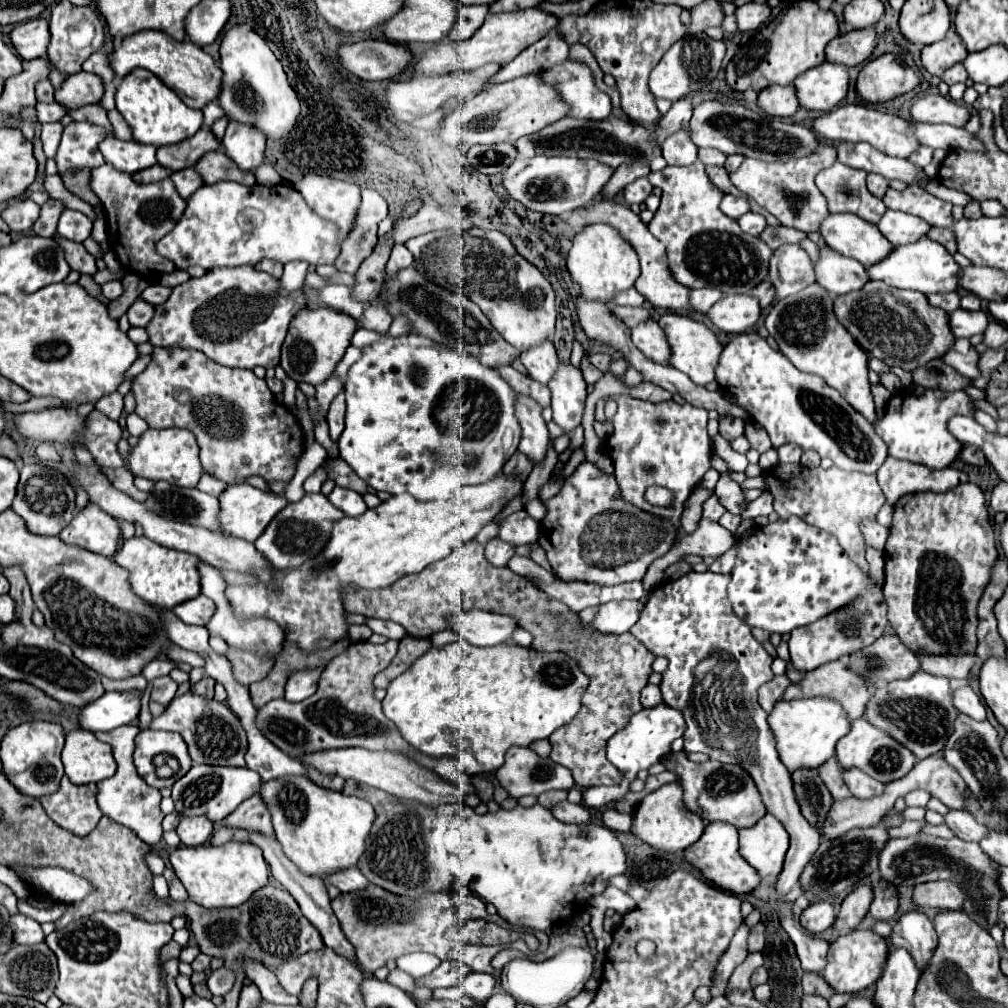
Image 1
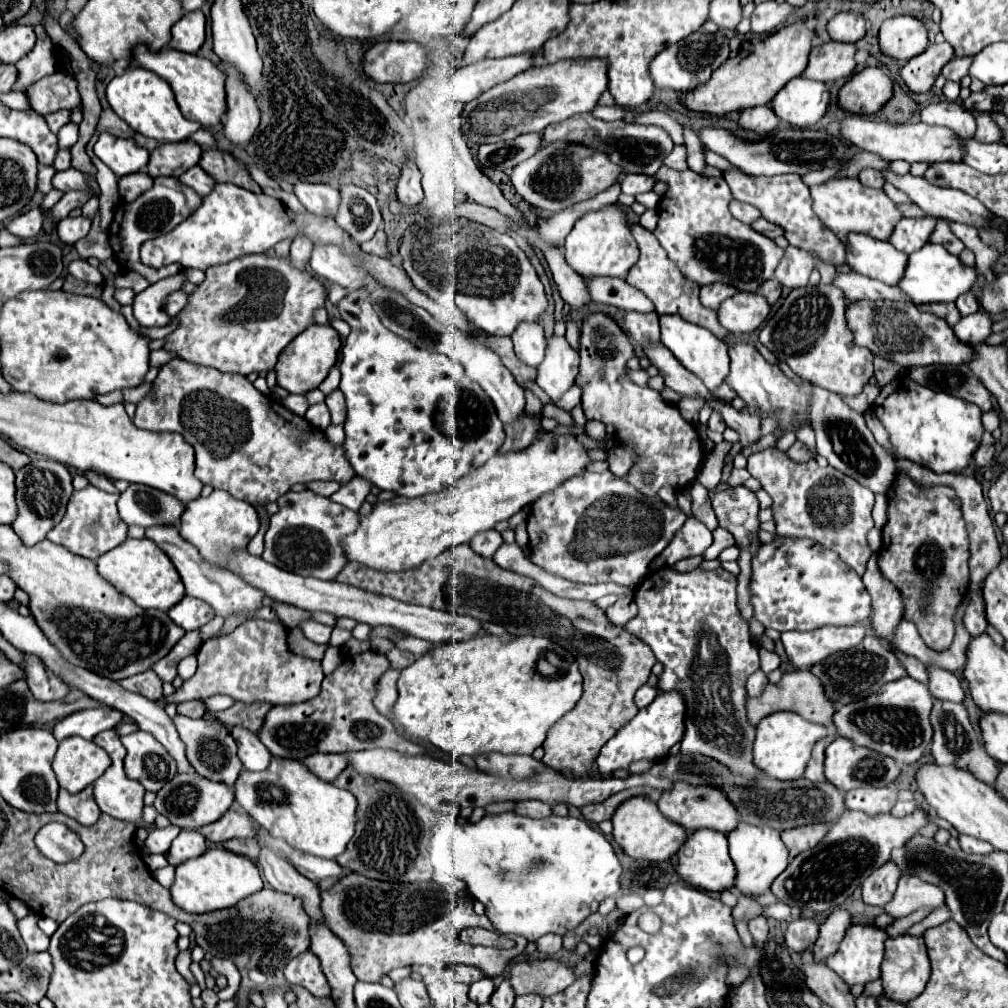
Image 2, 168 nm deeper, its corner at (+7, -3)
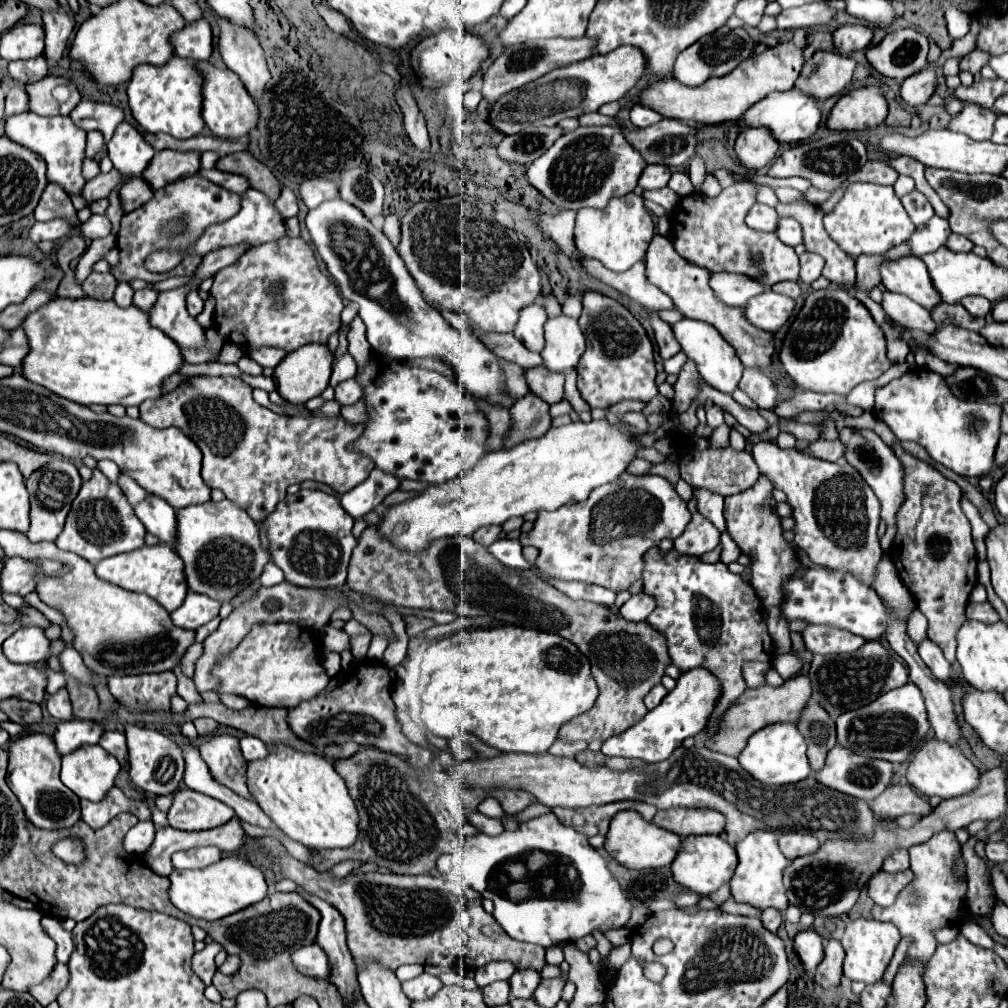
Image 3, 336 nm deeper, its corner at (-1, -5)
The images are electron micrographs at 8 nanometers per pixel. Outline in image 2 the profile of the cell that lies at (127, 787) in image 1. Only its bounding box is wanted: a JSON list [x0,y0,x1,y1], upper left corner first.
[94,730,144,826]

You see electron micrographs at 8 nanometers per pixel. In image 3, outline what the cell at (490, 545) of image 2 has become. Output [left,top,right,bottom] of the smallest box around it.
[472,526,502,548]

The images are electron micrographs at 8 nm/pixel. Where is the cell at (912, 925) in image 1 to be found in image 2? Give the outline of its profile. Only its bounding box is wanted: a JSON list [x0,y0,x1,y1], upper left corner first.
[882,936,930,1004]

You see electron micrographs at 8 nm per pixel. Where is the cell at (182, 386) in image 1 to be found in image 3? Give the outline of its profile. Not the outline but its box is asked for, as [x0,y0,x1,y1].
[140,376,372,522]

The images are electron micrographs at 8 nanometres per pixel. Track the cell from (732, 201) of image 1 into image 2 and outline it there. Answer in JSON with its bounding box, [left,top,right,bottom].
[730,200,760,224]

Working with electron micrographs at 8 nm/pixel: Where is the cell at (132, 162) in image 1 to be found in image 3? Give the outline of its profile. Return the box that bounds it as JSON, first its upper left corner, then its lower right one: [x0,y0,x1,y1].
[108,122,156,178]

